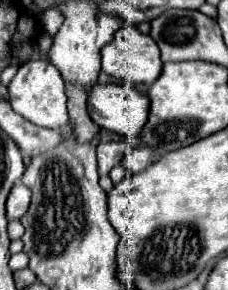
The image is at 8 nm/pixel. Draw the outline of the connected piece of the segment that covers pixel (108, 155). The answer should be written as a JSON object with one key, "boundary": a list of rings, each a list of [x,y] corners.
{"boundary":[[[119,140],[119,142],[101,142],[97,148],[97,162],[99,162],[99,176],[109,174],[109,170],[117,164],[123,162],[125,154],[127,154],[129,142],[127,140]]]}

